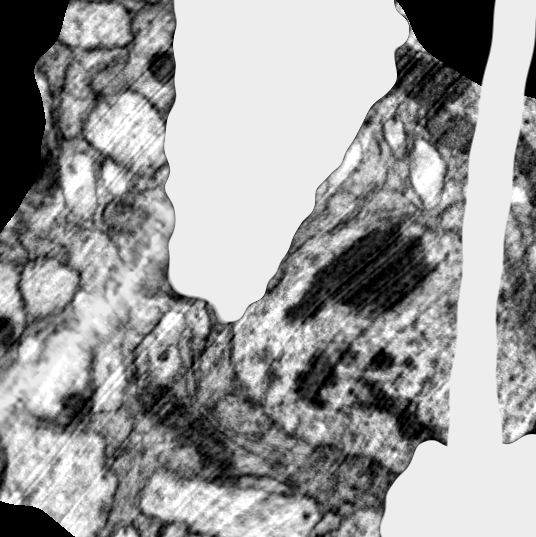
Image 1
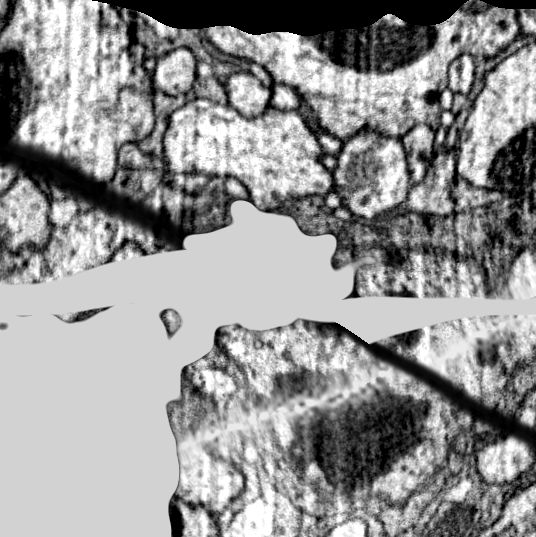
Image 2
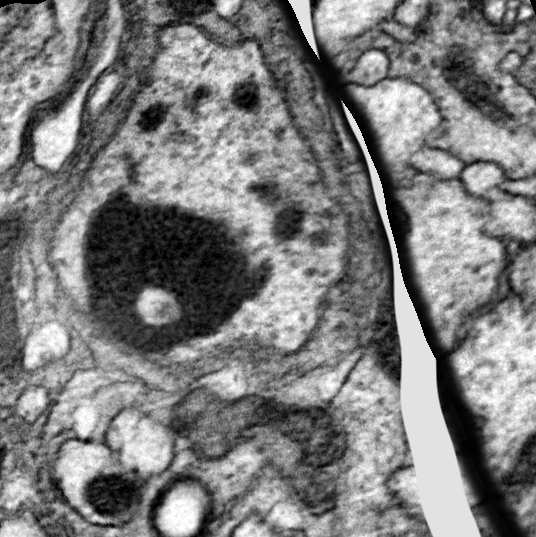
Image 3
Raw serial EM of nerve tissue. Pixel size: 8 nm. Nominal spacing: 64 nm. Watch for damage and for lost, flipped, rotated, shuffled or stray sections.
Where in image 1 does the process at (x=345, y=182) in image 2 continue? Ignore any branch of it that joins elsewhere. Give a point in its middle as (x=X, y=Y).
(x=364, y=535)

